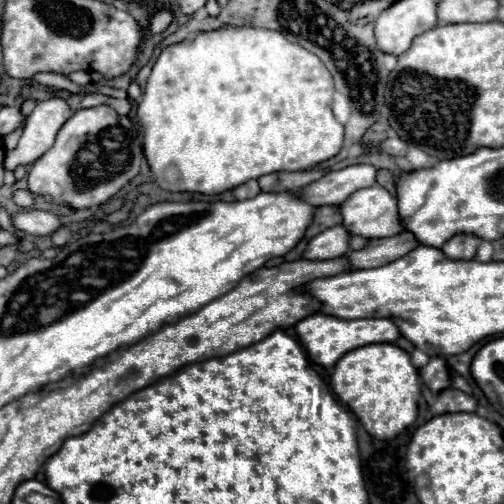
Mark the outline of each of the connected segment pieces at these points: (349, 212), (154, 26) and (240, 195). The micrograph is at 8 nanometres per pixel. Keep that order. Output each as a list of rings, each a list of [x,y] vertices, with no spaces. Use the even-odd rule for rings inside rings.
[[[380,184],[354,192],[340,204],[344,226],[364,238],[386,238],[404,232],[396,198]]]
[[[160,8],[160,10],[148,20],[148,36],[164,32],[164,30],[170,26],[172,18],[174,18],[174,16],[172,16],[172,12],[170,12],[168,8]]]
[[[248,180],[248,182],[244,182],[242,186],[238,186],[238,188],[234,188],[234,190],[232,190],[232,194],[234,194],[234,198],[236,198],[236,200],[252,198],[252,196],[256,196],[258,192],[260,192],[260,186],[258,186],[258,182],[256,182],[256,180]]]

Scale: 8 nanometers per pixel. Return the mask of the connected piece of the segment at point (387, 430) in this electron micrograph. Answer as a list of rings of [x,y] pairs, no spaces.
[[[368,344],[344,354],[334,366],[330,384],[334,394],[350,406],[372,438],[392,440],[412,426],[418,416],[420,376],[410,362],[410,354],[396,344]]]

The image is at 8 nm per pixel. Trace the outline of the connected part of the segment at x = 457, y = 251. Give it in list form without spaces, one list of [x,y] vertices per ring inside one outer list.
[[[456,234],[442,246],[442,252],[452,260],[472,260],[480,242],[482,240],[474,234]]]

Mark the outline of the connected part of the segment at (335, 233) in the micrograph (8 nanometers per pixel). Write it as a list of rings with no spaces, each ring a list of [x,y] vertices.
[[[332,226],[318,236],[314,236],[304,252],[304,258],[308,260],[332,260],[340,258],[350,250],[350,232],[344,232],[344,228]]]

